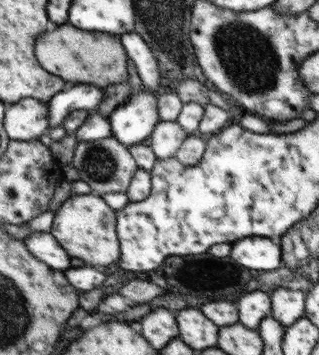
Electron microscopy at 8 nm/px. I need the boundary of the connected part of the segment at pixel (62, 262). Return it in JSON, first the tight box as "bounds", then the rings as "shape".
{"bounds":[23,232,70,271],"shape":[[[33,232],[24,238],[23,242],[34,258],[50,265],[52,269],[64,271],[70,267],[68,253],[60,247],[60,243],[50,235],[50,232]]]}

